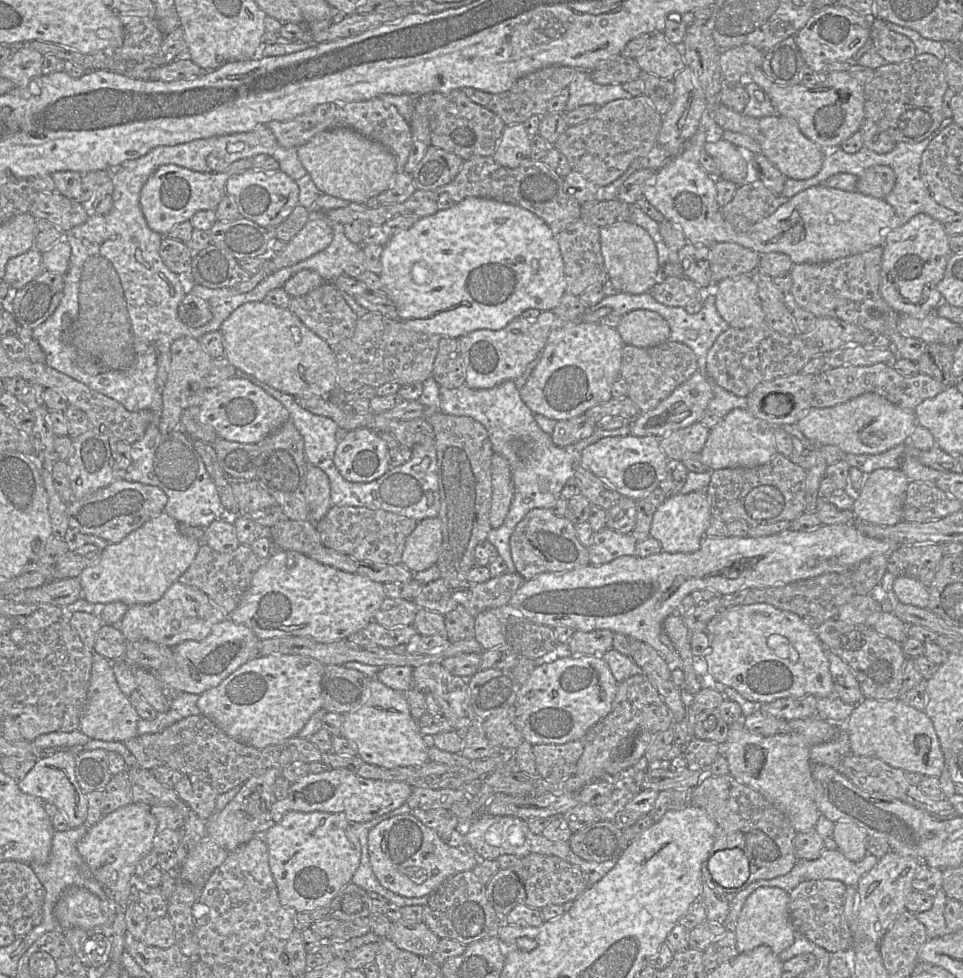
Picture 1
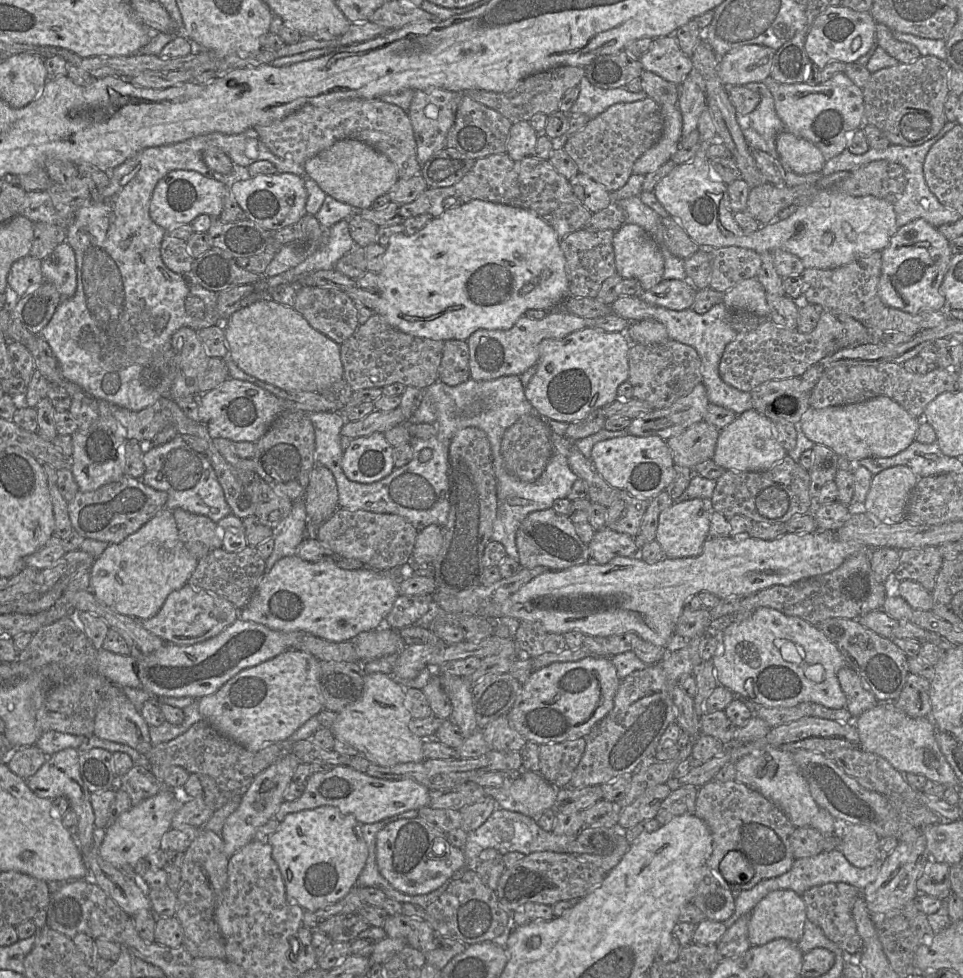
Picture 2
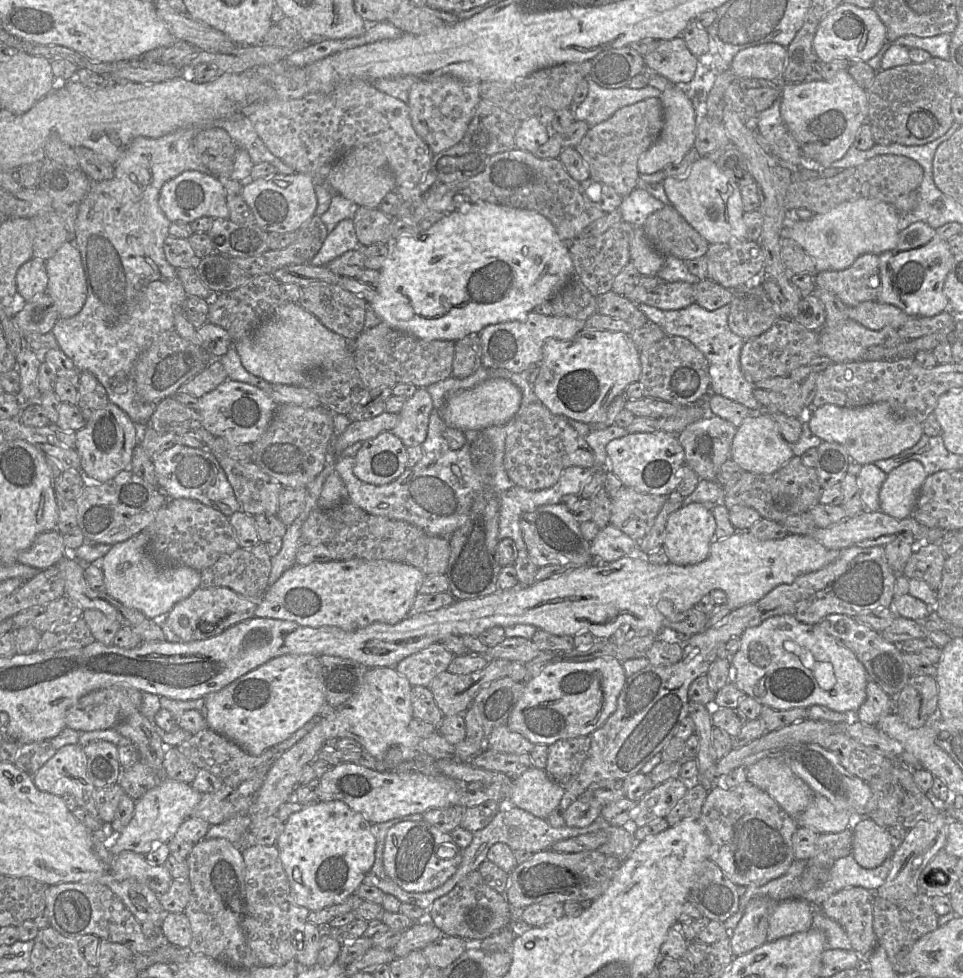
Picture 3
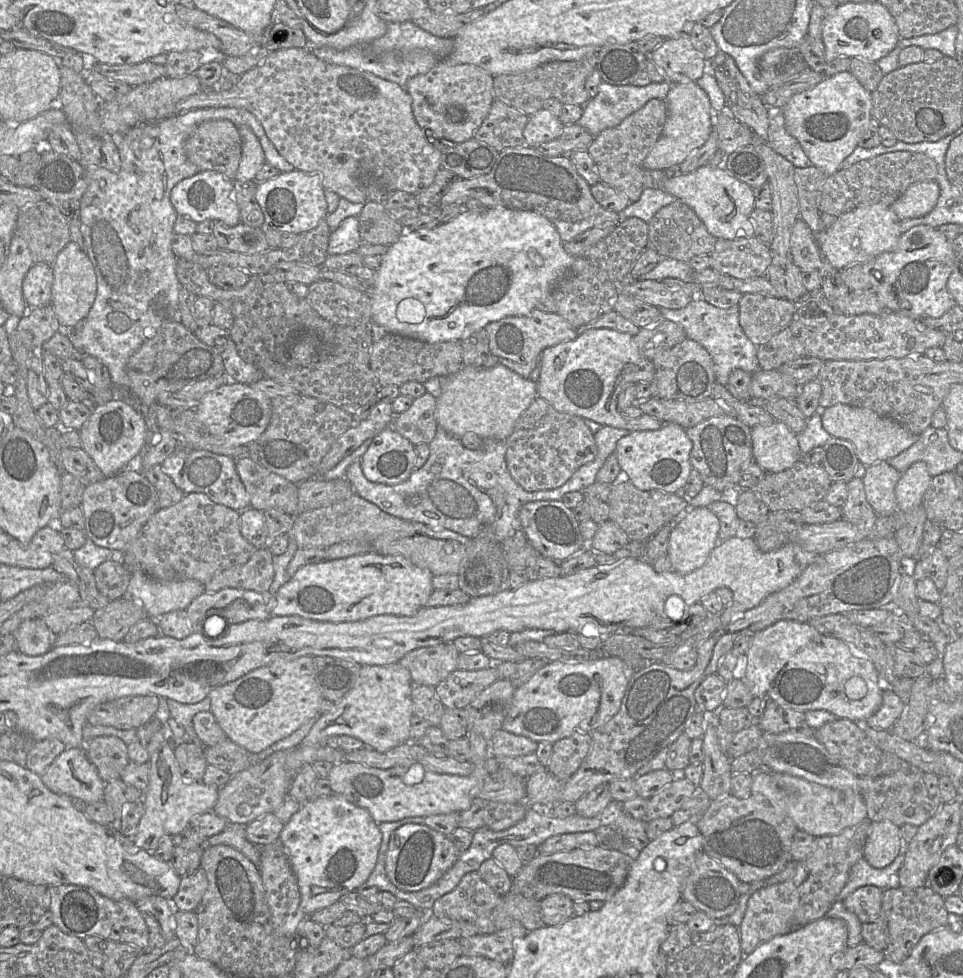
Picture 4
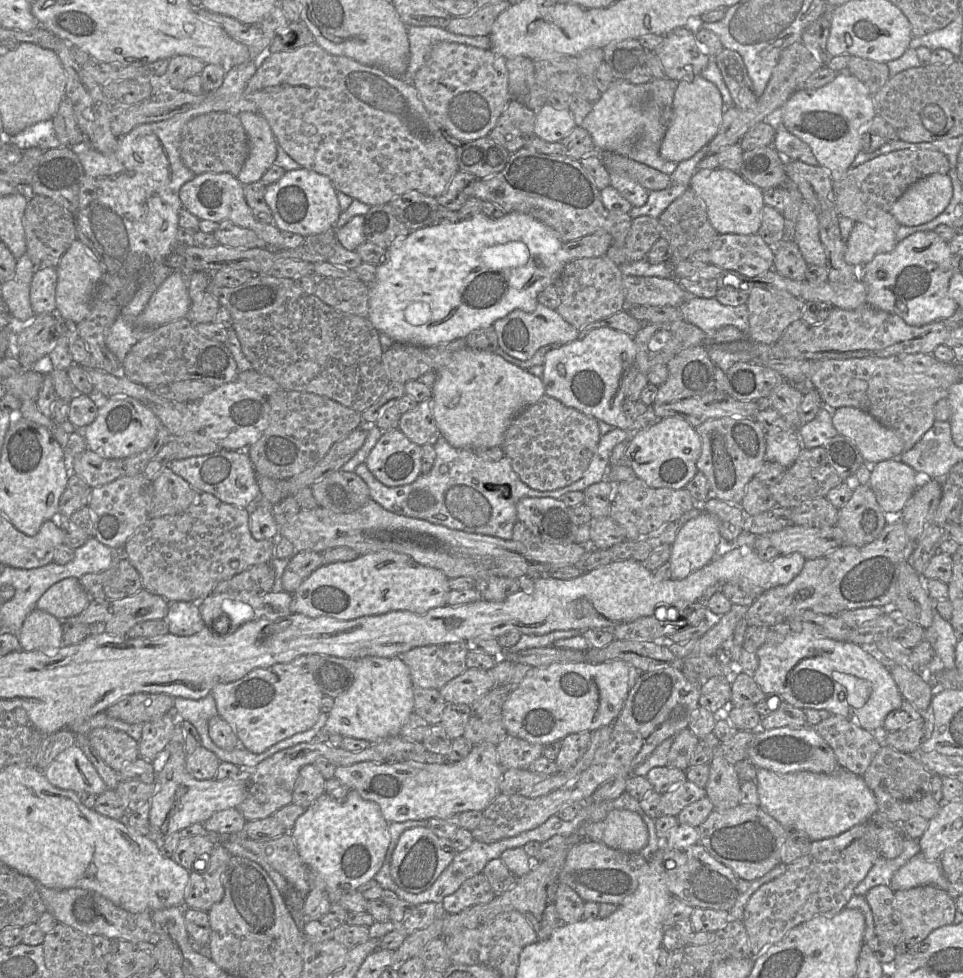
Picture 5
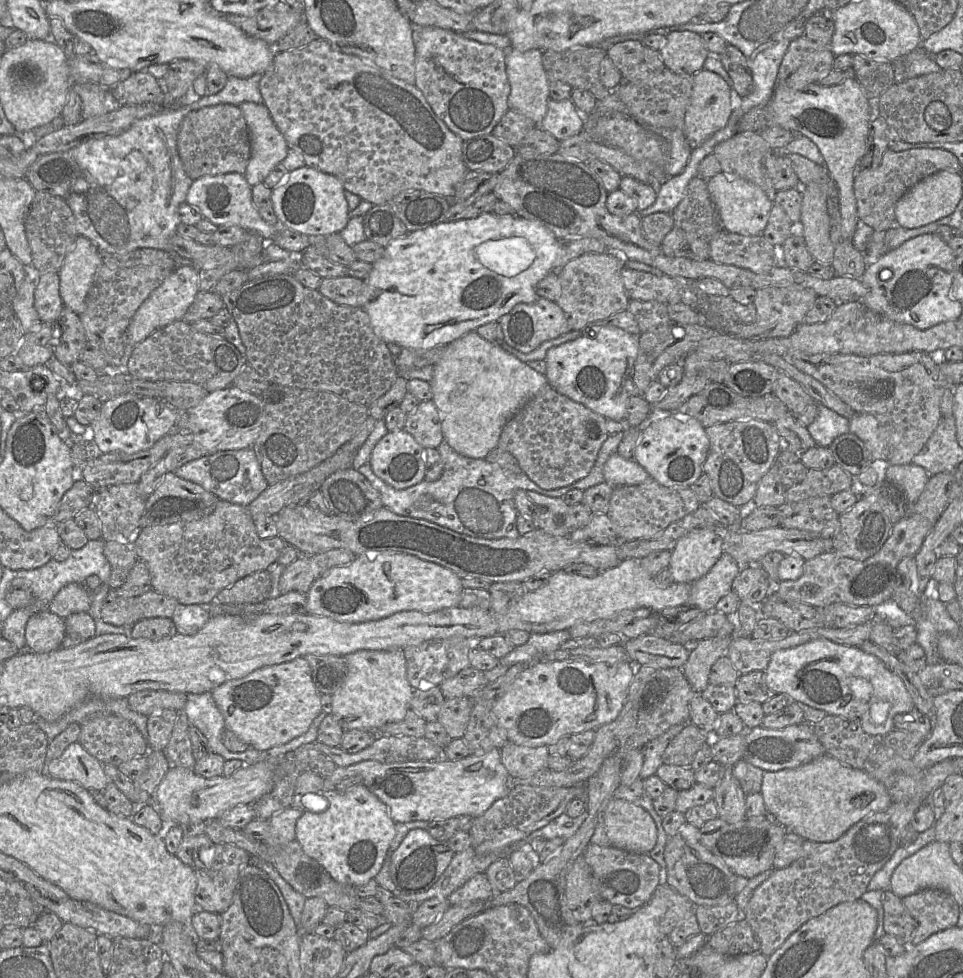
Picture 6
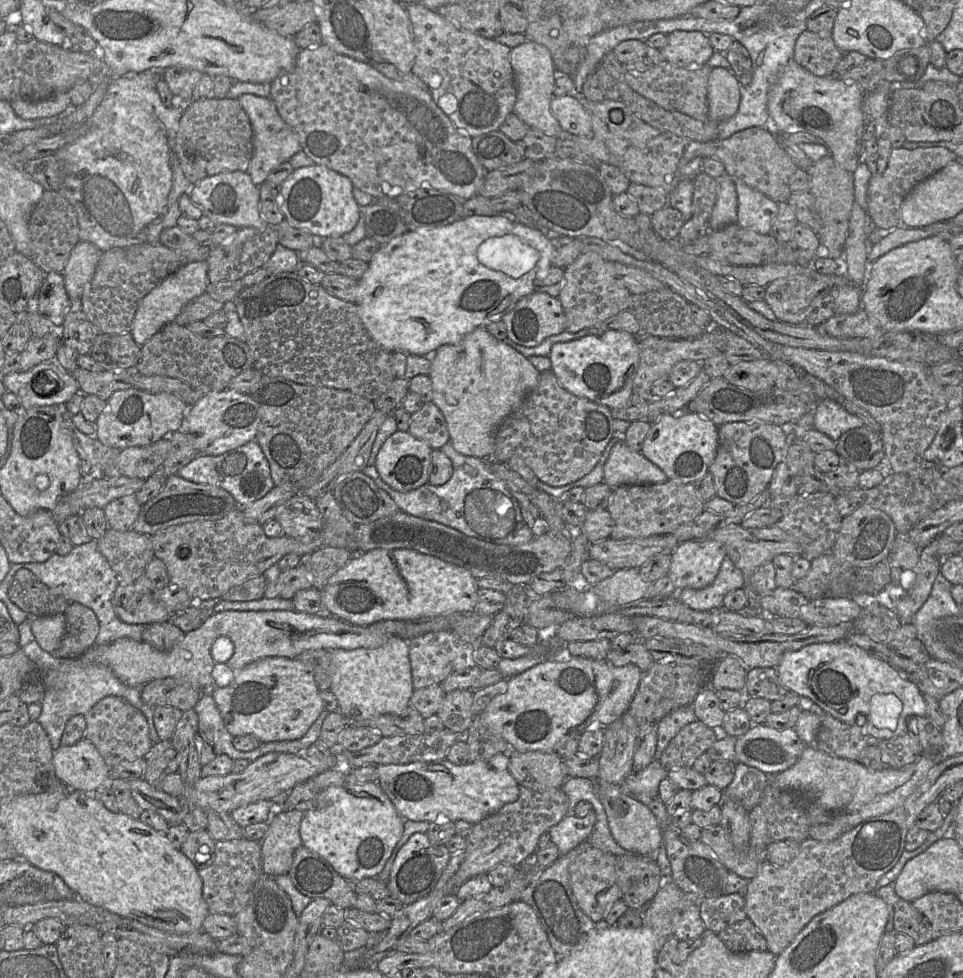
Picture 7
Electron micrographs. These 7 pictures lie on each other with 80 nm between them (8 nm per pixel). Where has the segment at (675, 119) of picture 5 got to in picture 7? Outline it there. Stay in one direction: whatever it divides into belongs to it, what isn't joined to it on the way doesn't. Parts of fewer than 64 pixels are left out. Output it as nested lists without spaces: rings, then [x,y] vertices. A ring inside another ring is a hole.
[[[712,68],[707,85],[708,117],[720,122],[732,117],[740,102],[740,84],[729,68]]]

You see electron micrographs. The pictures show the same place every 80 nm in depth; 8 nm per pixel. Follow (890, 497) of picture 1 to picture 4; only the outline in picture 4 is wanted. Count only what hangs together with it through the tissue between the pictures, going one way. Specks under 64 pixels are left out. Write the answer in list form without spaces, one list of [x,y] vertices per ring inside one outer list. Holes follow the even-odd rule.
[[[923,461],[913,463],[902,473],[895,487],[898,511],[908,512],[921,505],[931,479],[932,476]]]

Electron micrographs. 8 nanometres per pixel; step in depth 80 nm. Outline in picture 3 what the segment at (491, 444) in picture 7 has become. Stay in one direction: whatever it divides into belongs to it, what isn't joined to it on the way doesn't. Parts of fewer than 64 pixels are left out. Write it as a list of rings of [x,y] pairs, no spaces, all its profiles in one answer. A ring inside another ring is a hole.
[[[492,378],[477,386],[452,394],[440,410],[445,424],[461,431],[482,431],[511,421],[521,408],[521,390],[504,378]]]

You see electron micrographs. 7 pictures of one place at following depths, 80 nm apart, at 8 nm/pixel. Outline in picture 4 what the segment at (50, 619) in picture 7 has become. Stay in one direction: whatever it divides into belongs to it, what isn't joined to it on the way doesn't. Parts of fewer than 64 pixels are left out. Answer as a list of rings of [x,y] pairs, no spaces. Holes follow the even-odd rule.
[[[41,618],[24,620],[13,633],[16,650],[29,656],[47,653],[54,647],[56,635]]]

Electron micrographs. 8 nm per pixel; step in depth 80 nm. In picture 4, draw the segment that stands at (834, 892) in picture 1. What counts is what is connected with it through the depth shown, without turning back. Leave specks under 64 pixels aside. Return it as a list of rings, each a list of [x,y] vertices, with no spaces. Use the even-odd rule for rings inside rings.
[[[867,885],[850,893],[842,902],[861,923],[862,942],[877,951],[885,951],[889,942],[888,924],[882,910],[883,890]]]

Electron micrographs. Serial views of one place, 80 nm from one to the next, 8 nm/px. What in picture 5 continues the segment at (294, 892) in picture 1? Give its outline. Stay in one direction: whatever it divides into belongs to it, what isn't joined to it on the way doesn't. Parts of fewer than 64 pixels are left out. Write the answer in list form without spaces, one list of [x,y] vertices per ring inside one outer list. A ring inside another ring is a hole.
[[[350,790],[343,799],[335,799],[323,793],[297,818],[289,834],[301,860],[315,875],[315,886],[304,898],[303,916],[306,921],[319,920],[328,912],[332,905],[330,891],[357,891],[361,885],[373,879],[383,864],[391,839],[389,823],[382,815],[379,805],[362,798],[356,790]]]

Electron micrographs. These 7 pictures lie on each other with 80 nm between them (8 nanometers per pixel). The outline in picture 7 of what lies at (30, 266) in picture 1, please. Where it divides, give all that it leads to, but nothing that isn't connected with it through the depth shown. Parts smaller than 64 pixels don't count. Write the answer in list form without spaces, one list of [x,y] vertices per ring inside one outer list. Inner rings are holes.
[[[61,272],[45,274],[41,293],[35,300],[37,312],[53,325],[62,327],[69,306],[70,298],[65,289],[63,274]],[[48,285],[49,291],[47,291]]]

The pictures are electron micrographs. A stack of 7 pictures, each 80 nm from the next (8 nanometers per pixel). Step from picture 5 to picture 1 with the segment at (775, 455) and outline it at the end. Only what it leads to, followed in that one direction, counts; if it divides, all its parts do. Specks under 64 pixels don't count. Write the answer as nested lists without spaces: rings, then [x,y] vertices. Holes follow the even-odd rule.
[[[733,409],[710,429],[705,446],[699,453],[700,460],[711,470],[761,466],[777,454],[773,432],[772,425],[756,418],[747,409]]]

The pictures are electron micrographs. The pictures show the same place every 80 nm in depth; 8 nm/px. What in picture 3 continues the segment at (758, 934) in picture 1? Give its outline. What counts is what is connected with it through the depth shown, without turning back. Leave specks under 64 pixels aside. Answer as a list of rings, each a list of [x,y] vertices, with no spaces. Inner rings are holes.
[[[801,898],[779,902],[769,919],[767,942],[794,933],[807,931],[812,927],[814,907]]]

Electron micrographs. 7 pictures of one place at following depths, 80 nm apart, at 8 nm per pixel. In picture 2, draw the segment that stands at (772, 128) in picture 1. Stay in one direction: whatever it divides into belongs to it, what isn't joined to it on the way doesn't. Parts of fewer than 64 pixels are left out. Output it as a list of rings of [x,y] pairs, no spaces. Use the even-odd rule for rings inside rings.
[[[787,130],[777,136],[776,150],[782,165],[799,175],[819,173],[826,162],[817,146]]]

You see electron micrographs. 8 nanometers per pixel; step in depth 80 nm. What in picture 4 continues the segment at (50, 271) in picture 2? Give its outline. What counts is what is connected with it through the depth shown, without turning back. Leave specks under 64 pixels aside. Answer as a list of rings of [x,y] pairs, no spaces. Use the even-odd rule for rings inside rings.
[[[70,241],[57,255],[52,264],[53,284],[51,292],[51,306],[65,331],[73,331],[74,327],[88,315],[97,293],[97,279],[93,265],[77,244]]]

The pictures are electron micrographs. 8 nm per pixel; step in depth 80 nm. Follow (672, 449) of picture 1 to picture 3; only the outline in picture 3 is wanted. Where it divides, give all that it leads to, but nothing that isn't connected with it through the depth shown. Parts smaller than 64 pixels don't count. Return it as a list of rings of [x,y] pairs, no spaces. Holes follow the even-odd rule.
[[[706,415],[688,425],[677,437],[685,452],[685,464],[700,479],[715,480],[721,466],[730,459],[737,427],[715,415]]]

